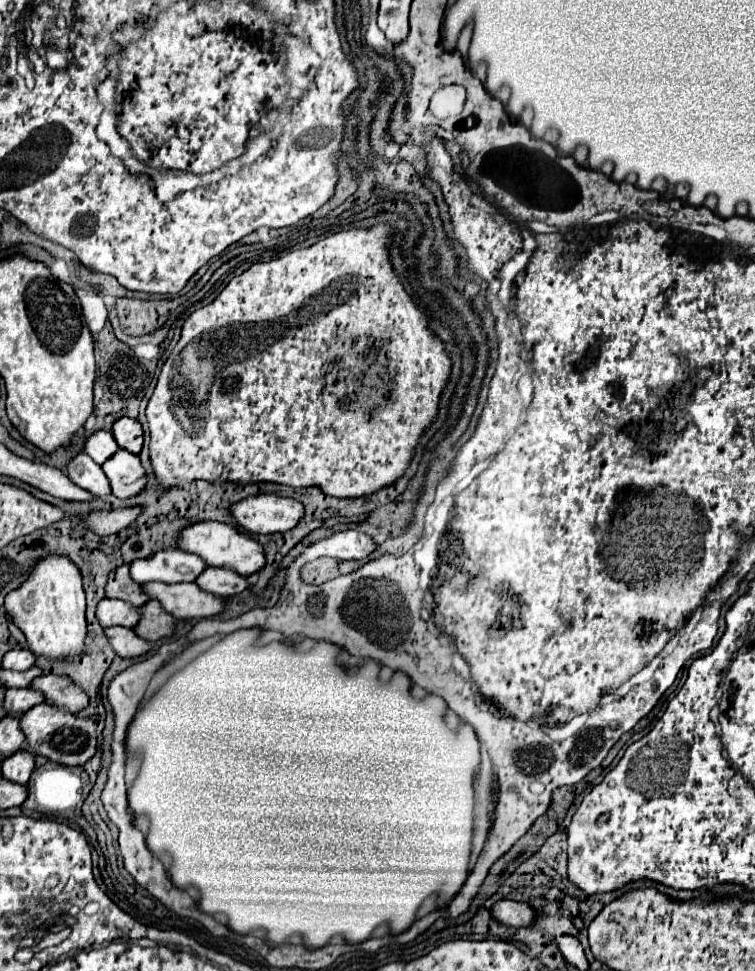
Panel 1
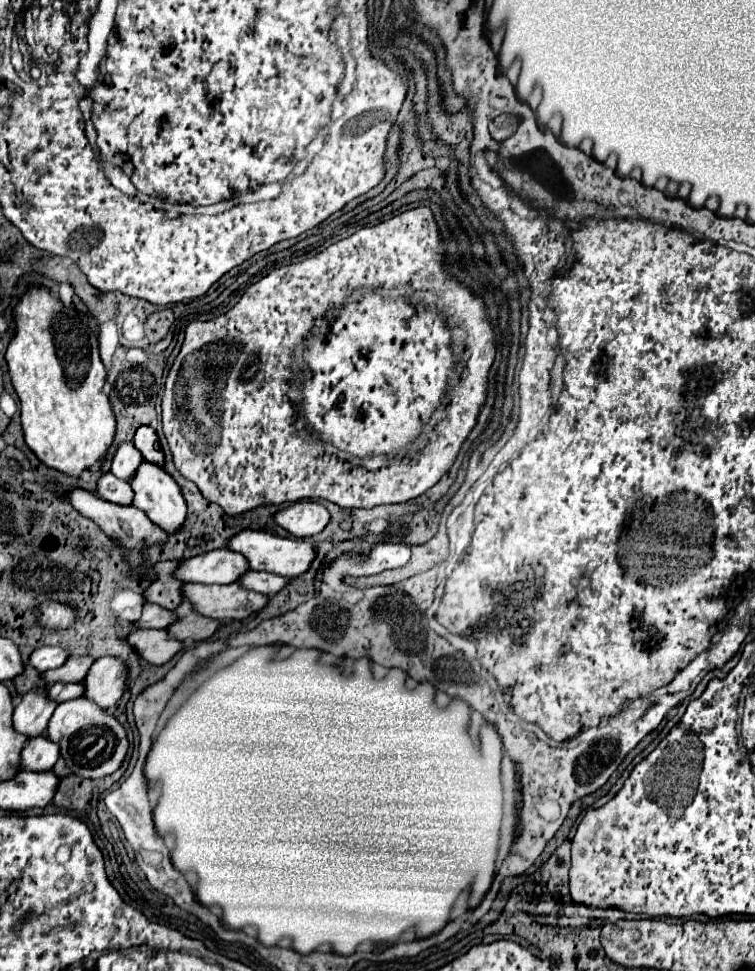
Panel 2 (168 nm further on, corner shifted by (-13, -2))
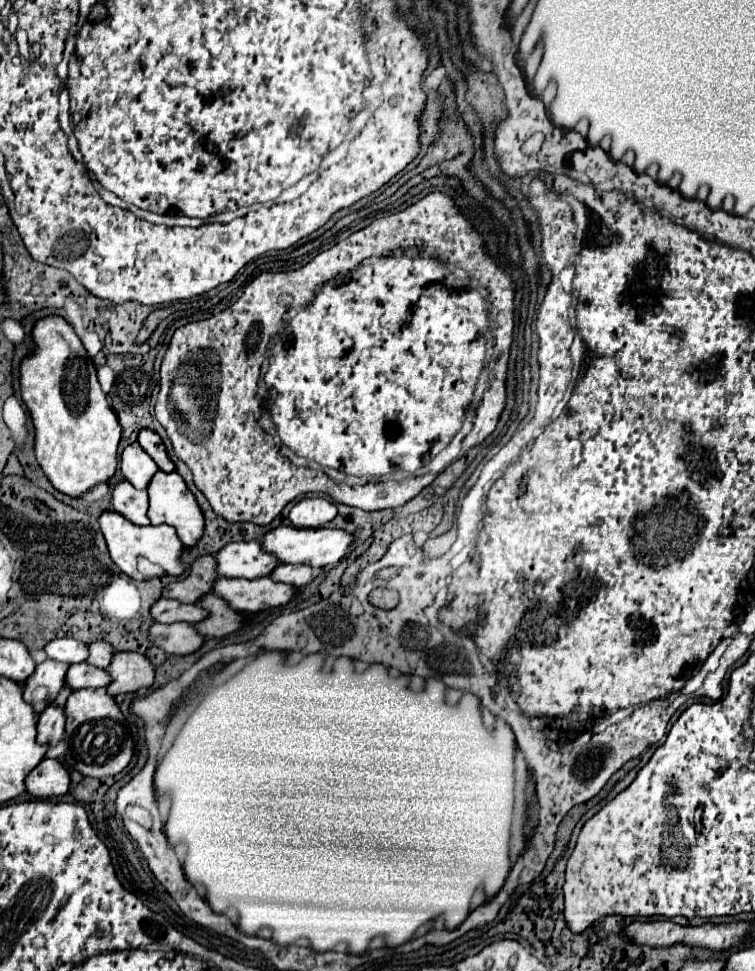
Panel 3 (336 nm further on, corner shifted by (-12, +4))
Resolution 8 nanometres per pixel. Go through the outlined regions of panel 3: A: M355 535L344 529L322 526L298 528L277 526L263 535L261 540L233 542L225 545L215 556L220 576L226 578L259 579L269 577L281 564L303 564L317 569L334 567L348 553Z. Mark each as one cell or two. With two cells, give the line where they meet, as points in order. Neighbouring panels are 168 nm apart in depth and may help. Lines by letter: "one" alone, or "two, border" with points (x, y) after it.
A: two, border (261, 540), (261, 544), (281, 563)

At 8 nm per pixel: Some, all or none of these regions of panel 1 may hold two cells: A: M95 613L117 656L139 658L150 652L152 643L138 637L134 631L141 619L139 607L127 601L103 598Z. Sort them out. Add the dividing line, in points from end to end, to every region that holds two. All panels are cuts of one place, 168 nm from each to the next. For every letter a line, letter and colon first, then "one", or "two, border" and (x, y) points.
A: two, border (133, 628), (115, 625), (107, 626), (104, 629)

